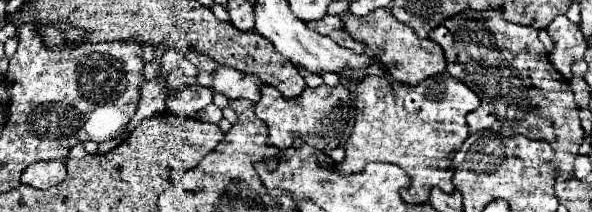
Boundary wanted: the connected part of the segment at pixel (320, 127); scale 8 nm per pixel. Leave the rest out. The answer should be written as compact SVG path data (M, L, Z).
M261 85L261 99L255 103L255 113L259 119L265 121L269 135L267 143L275 145L279 149L291 147L295 137L305 139L309 145L329 151L347 141L347 131L349 131L349 111L351 111L351 99L349 99L349 89L343 85L329 87L321 85L317 89L305 89L301 97L295 99L283 99L281 93L271 87L271 85Z

